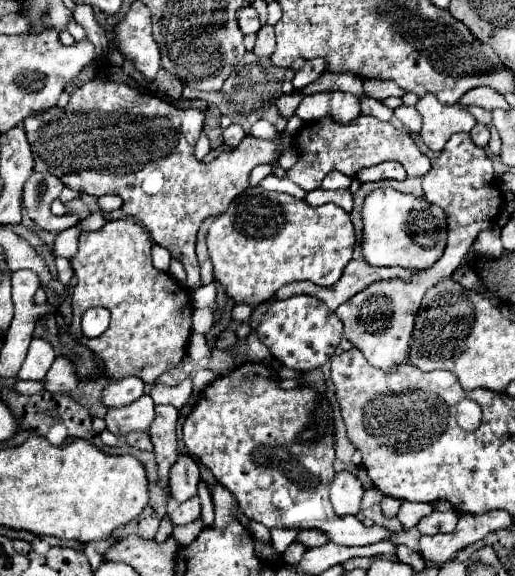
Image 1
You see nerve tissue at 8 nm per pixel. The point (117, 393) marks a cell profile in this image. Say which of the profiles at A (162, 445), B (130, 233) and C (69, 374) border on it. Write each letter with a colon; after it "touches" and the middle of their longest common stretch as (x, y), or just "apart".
A: apart
B: touches (129, 376)
C: apart

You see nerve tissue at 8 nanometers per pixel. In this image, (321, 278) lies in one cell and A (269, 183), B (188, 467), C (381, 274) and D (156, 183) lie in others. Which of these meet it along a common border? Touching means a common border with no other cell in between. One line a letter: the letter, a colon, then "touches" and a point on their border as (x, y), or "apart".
A: touches (274, 190)
B: apart
C: touches (314, 282)
D: touches (231, 202)

